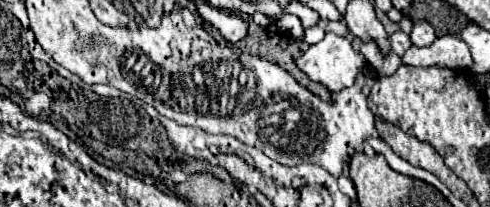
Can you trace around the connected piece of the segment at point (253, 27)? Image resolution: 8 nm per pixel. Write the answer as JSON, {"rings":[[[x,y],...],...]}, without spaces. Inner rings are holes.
{"rings":[[[244,17],[244,19],[248,21],[250,31],[248,31],[248,35],[238,43],[238,47],[240,47],[242,51],[248,51],[248,53],[258,55],[258,57],[264,57],[264,59],[268,59],[268,61],[272,61],[272,63],[278,63],[278,65],[284,67],[300,85],[304,85],[306,89],[310,89],[312,93],[316,93],[316,95],[322,97],[324,101],[330,101],[330,91],[328,91],[324,85],[310,81],[308,75],[302,73],[302,71],[296,67],[294,57],[292,57],[292,53],[288,51],[288,43],[290,43],[290,41],[288,41],[282,33],[276,33],[274,37],[270,37],[270,35],[266,35],[266,31],[264,31],[260,25],[256,25],[256,23],[252,21],[252,17]]]}

